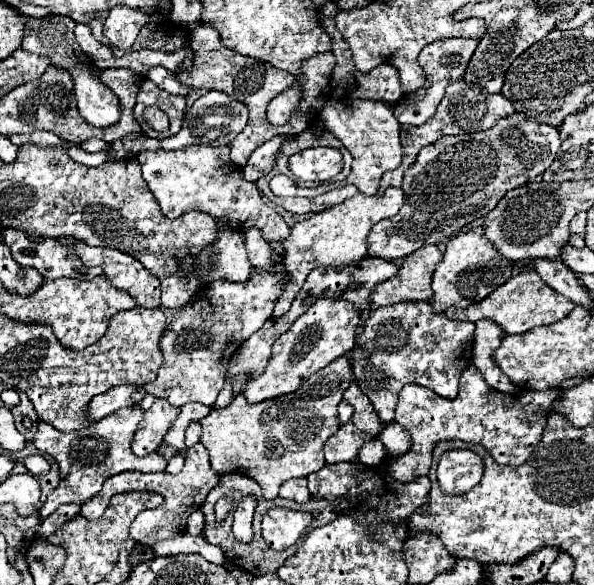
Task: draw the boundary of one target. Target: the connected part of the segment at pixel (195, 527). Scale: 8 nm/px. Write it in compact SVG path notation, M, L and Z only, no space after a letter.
M196 509L194 513L190 513L188 517L188 525L186 525L186 533L188 535L202 535L204 529L204 513L200 509Z

